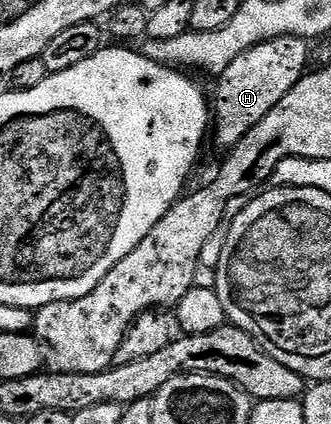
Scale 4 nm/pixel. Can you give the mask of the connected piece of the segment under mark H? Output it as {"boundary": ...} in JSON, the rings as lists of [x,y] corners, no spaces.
{"boundary":[[[301,36],[270,38],[234,58],[226,70],[215,81],[214,96],[214,136],[216,144],[223,150],[231,150],[290,94],[292,87],[309,71],[310,44]]]}

